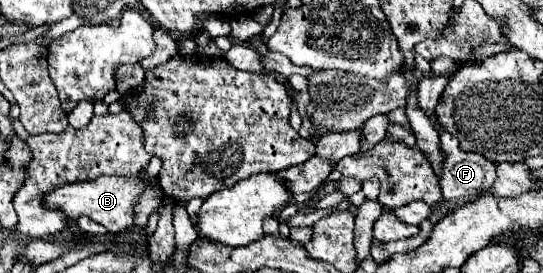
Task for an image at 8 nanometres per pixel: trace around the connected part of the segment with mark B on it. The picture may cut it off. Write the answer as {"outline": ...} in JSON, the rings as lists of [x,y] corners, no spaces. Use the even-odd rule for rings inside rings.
{"outline":[[[145,170],[137,176],[99,176],[95,180],[87,182],[73,182],[61,188],[55,188],[45,196],[45,204],[49,208],[61,208],[69,218],[89,216],[95,222],[103,224],[109,232],[121,232],[133,226],[135,220],[135,206],[141,198],[141,194],[147,188],[157,188],[157,178],[143,178]]]}

